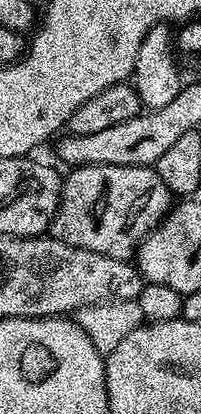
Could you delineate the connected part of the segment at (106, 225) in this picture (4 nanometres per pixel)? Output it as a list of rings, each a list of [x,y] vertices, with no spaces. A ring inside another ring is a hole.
[[[87,165],[74,167],[64,176],[61,204],[53,219],[51,235],[68,245],[101,253],[105,257],[132,260],[141,242],[160,227],[175,203],[173,192],[163,185],[163,177],[153,167],[124,167],[123,165]]]

